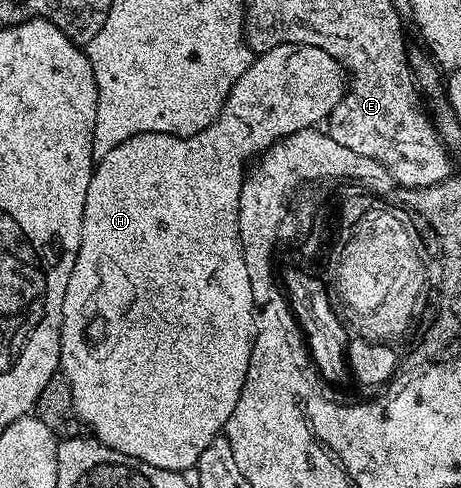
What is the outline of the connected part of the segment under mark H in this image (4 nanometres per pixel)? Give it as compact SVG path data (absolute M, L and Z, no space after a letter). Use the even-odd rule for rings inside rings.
M279 44L254 57L247 72L243 72L235 88L231 88L217 119L203 128L203 132L186 138L159 132L136 134L111 148L107 156L96 159L91 184L87 184L87 200L83 204L79 252L63 296L59 370L71 384L71 396L75 400L78 416L91 431L92 437L107 444L107 448L115 448L115 452L123 452L123 456L143 460L143 464L151 464L155 468L189 472L196 467L204 449L224 431L227 420L231 420L231 412L235 412L235 404L239 404L239 392L243 392L243 384L247 380L254 335L251 276L247 276L247 260L243 260L243 244L239 236L239 192L247 177L245 165L253 157L256 159L264 155L282 138L300 130L312 130L324 123L339 100L343 100L346 89L347 71L338 58L331 56L331 52L323 52L323 48L315 48L311 44Z

